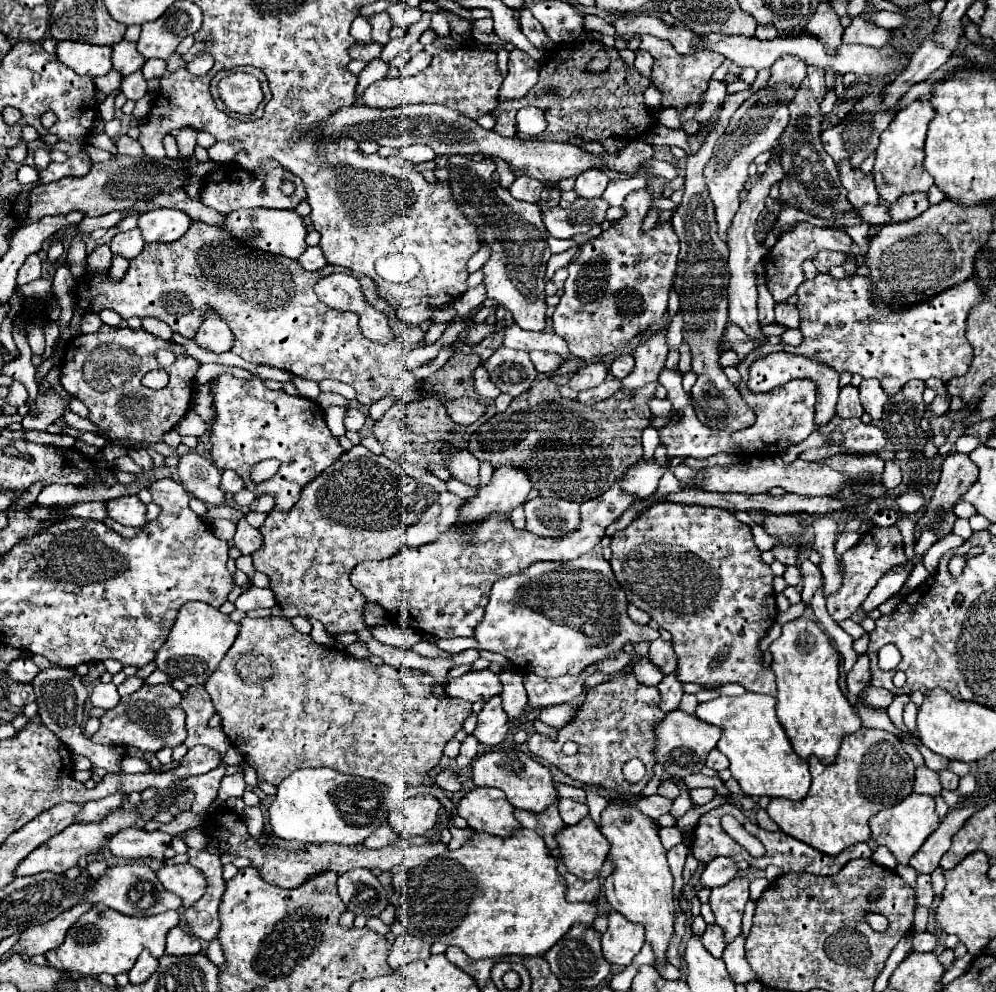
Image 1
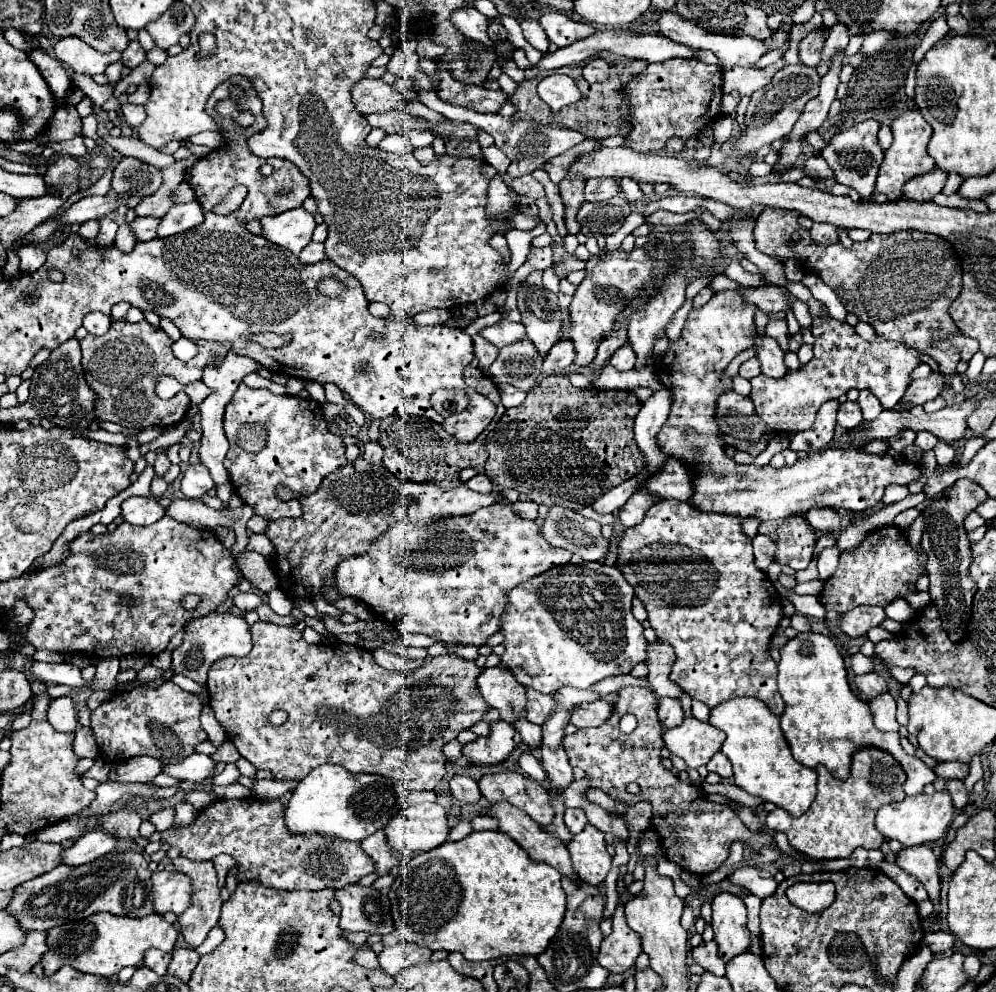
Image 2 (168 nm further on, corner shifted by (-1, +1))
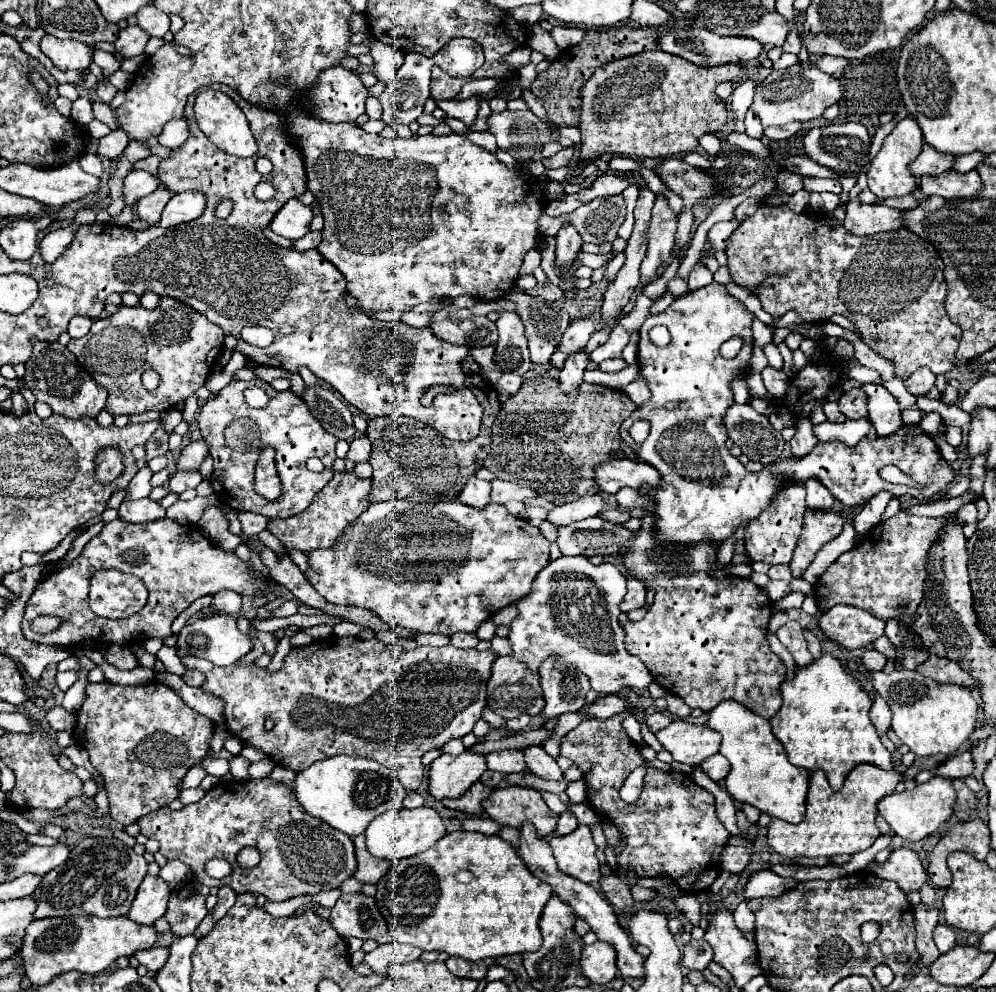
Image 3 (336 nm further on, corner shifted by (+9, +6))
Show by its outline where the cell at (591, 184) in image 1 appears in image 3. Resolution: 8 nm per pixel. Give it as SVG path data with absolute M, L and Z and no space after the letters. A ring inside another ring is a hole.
M603 174L603 176L597 176L593 180L591 186L587 188L581 188L573 194L567 194L567 198L559 200L561 208L553 208L553 204L547 206L547 212L549 214L567 214L567 212L573 212L575 208L579 208L581 204L589 202L589 200L595 200L595 198L603 198L603 196L615 196L615 194L621 194L625 188L629 186L629 180L623 178L623 176L615 176L615 174Z

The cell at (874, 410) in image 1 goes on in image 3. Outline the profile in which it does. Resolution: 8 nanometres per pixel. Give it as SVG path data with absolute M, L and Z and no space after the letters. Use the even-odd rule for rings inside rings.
M851 388L849 392L845 392L839 398L839 408L851 420L865 418L867 416L867 396L863 396L863 392L859 388Z

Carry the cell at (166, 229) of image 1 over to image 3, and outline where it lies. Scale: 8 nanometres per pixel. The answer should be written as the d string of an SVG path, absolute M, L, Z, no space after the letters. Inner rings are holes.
M183 192L183 194L173 194L167 206L163 208L159 226L171 228L179 226L183 222L191 222L199 218L205 210L205 196L199 192Z

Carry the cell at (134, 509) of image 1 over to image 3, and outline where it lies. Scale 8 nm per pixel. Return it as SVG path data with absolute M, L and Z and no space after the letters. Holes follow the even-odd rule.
M151 498L123 500L119 506L119 516L127 522L149 522L149 520L165 518L165 508L161 508Z

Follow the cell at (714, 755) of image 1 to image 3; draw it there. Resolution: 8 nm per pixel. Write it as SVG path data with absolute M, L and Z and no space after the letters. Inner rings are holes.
M713 754L701 762L701 770L713 782L721 782L729 774L729 760L725 760L721 754Z

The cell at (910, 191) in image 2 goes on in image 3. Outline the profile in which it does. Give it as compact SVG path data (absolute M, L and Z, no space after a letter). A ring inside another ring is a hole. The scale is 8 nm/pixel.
M923 144L923 152L917 156L917 160L909 164L909 170L915 176L915 180L921 182L923 176L935 178L941 172L947 172L953 166L953 160L953 156L943 156L941 152L935 152L933 148L927 148L927 144Z

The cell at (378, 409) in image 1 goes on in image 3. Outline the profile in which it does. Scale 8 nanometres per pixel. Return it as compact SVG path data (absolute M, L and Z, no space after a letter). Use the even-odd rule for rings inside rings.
M365 434L353 438L347 458L351 462L365 462L365 460L369 460L369 456L371 456L371 442L369 442L369 438Z

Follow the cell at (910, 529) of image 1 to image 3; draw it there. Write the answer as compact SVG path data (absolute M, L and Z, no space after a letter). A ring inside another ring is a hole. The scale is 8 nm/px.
M967 491L961 496L950 498L950 500L938 500L909 506L909 508L903 508L903 512L907 512L907 514L913 514L915 516L937 518L949 513L956 514L963 504L975 502L977 499L977 494Z

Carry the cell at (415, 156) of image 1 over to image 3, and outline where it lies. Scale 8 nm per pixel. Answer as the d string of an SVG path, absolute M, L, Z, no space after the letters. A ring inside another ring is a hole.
M407 52L405 54L405 64L397 72L395 80L387 84L385 92L379 96L383 104L383 122L389 126L409 126L423 114L423 104L429 98L429 84L431 84L431 68L433 68L433 58Z

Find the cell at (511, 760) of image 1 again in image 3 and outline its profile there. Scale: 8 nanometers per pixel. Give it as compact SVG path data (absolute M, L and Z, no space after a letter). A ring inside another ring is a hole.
M507 786L497 788L489 794L489 798L481 804L489 818L499 824L507 824L517 828L521 822L529 820L535 824L541 836L547 836L555 830L559 814L551 812L541 798L541 792L533 788Z

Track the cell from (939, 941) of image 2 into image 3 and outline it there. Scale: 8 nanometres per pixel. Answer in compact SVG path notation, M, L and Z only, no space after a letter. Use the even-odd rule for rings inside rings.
M939 924L939 928L933 930L933 940L935 940L939 952L949 952L955 946L955 932L953 932L953 928Z

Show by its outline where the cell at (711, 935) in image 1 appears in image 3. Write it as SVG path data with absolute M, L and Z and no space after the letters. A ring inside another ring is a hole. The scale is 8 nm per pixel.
M691 940L683 946L683 966L689 970L703 970L713 960L711 946L705 940Z

